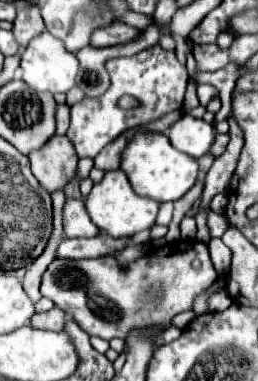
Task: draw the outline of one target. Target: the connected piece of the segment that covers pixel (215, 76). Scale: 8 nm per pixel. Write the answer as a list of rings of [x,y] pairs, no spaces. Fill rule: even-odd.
[[[189,51],[187,53],[187,71],[189,71],[189,75],[191,75],[191,79],[193,79],[193,83],[211,83],[213,87],[217,87],[219,89],[219,96],[221,99],[221,109],[215,114],[214,120],[211,123],[215,128],[215,125],[219,123],[219,121],[224,121],[227,119],[230,110],[231,110],[231,94],[233,93],[233,89],[235,89],[235,81],[239,79],[239,67],[237,65],[233,65],[233,63],[229,63],[227,67],[223,67],[223,69],[219,69],[219,71],[199,71],[197,69],[197,61],[195,61],[195,57],[193,57],[193,53]]]

